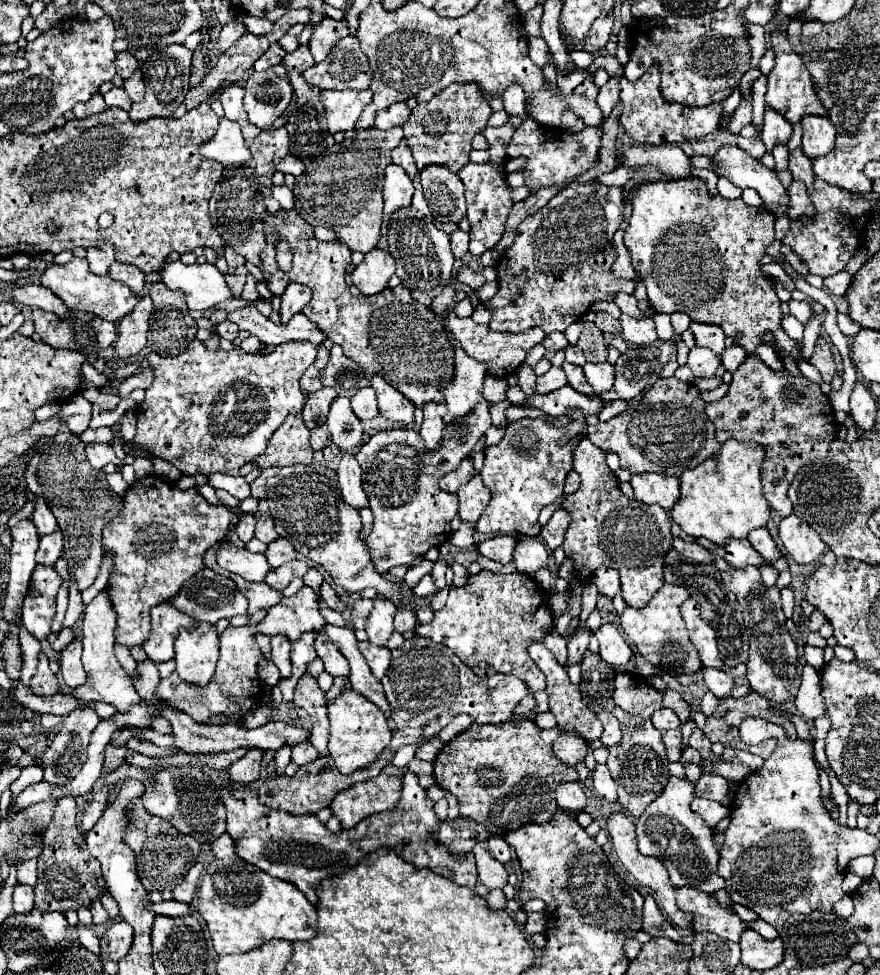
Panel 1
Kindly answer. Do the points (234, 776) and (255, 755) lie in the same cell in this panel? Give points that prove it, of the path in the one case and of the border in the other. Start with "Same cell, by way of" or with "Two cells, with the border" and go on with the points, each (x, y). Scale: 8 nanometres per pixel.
Same cell, by way of (246, 764)

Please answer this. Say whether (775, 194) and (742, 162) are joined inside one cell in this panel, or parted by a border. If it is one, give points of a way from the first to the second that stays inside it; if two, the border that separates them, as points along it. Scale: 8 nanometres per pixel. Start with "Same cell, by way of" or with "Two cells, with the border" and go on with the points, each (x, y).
Same cell, by way of (774, 194)

